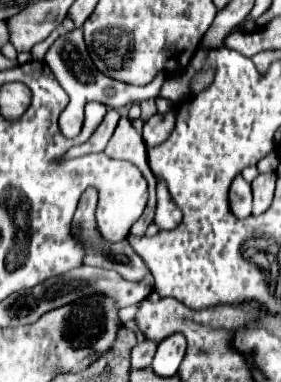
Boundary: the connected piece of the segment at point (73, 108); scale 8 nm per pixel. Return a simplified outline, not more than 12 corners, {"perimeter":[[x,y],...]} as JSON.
{"perimeter":[[80,29],[58,37],[44,61],[70,95],[60,115],[80,133],[84,103],[118,109],[158,97],[166,73],[144,87],[106,77]]}

